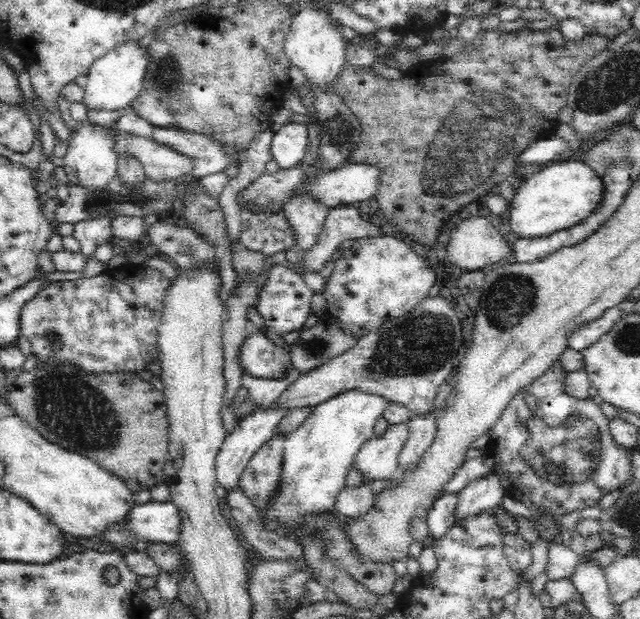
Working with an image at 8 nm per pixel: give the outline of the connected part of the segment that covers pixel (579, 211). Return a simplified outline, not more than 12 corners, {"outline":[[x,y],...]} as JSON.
{"outline":[[576,158],[525,178],[504,220],[513,238],[569,229],[601,201]]}

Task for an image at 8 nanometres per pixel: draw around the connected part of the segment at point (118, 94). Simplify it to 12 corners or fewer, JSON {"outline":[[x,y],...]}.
{"outline":[[138,39],[92,63],[86,107],[120,110],[142,90],[152,60]]}

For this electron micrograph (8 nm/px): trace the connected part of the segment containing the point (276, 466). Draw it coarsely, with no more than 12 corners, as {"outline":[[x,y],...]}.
{"outline":[[284,439],[259,448],[239,481],[261,518],[282,494]]}

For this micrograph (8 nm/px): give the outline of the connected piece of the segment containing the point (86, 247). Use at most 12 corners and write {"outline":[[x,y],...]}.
{"outline":[[100,215],[74,224],[86,262],[110,242],[112,218]]}

